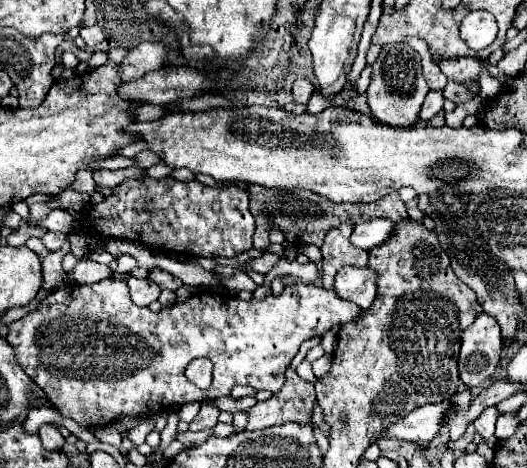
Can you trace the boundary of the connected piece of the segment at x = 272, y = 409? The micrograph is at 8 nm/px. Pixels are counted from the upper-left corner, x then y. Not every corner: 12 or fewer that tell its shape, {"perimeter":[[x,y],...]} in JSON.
{"perimeter":[[294,367],[270,401],[248,409],[248,431],[312,425],[314,385]]}

